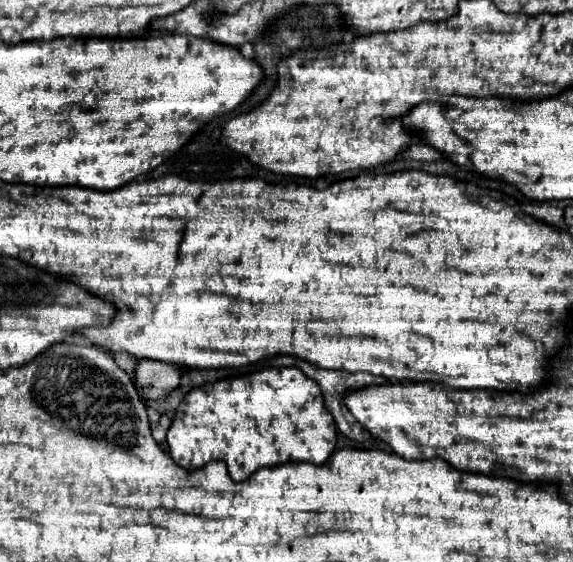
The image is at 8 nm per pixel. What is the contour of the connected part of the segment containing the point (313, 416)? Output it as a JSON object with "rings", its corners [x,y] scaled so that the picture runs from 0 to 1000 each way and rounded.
{"rings":[[[511,651],[468,653],[335,692],[311,721],[290,785],[297,795],[297,813],[318,835],[342,838],[366,820],[391,820],[405,856],[429,856],[447,835],[457,831],[478,831],[510,820],[562,827],[586,799],[586,753],[565,721],[565,706],[551,678]]]}

